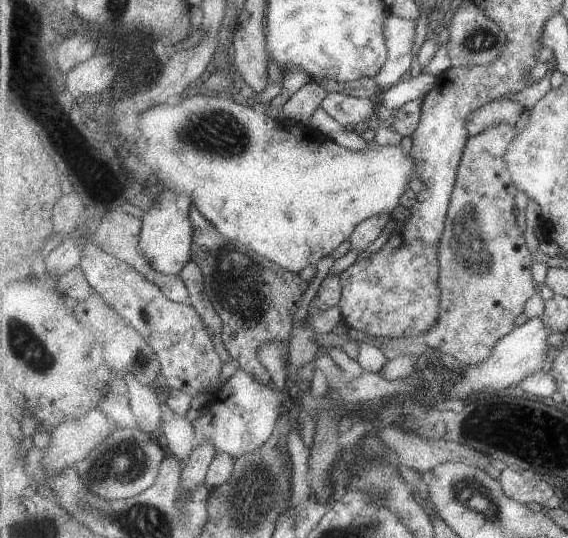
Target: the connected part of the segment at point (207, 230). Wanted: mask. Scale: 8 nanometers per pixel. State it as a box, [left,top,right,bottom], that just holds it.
[189,203,305,388]

